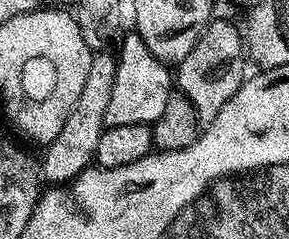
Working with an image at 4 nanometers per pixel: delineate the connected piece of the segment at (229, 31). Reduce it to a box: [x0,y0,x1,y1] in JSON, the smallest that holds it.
[178,19,245,118]

